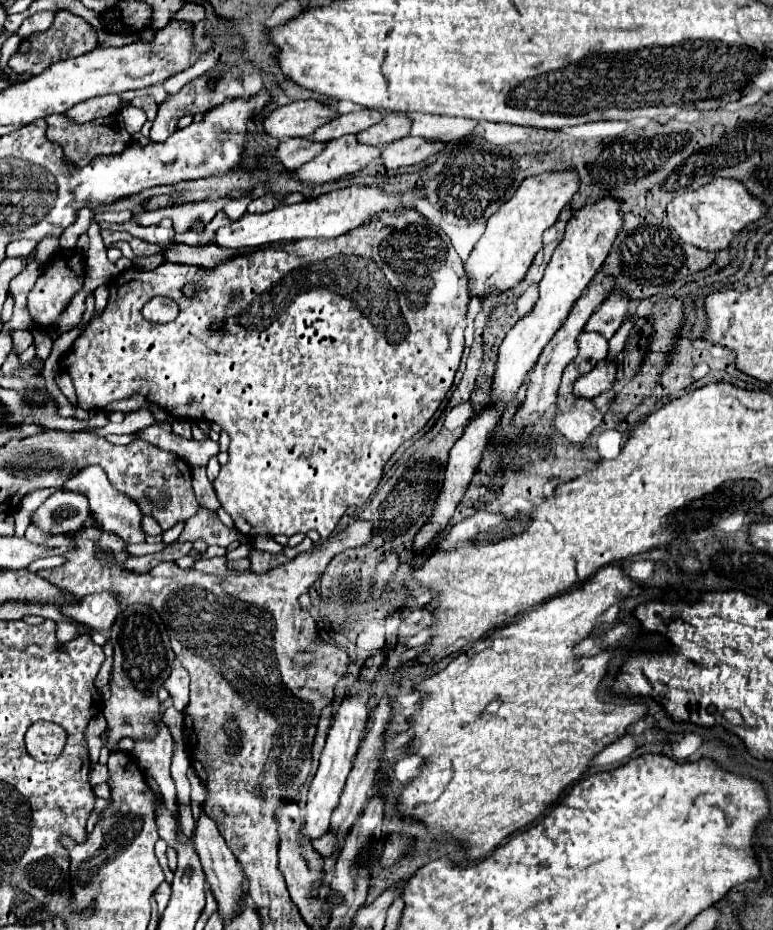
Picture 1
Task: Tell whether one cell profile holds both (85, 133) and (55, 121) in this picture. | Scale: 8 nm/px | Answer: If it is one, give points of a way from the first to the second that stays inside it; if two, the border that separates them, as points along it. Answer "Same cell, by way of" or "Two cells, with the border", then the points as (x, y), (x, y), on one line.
Same cell, by way of (70, 125)

